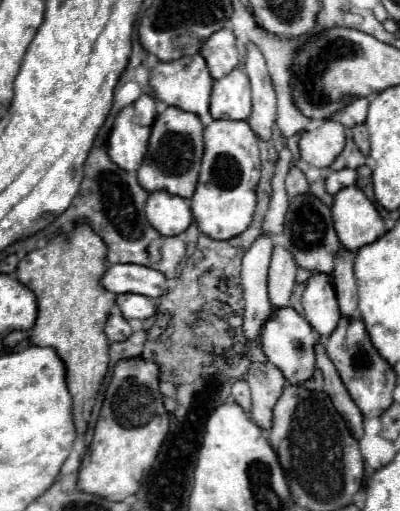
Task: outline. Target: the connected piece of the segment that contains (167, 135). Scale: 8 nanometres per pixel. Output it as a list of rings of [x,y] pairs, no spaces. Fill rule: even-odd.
[[[172,106],[166,108],[164,112],[160,112],[156,122],[152,124],[146,158],[144,158],[142,166],[138,168],[140,186],[148,192],[166,190],[166,192],[182,196],[182,198],[192,198],[196,184],[198,184],[198,170],[200,170],[200,162],[202,162],[202,152],[204,152],[202,132],[204,132],[204,124],[192,112],[178,110]]]

